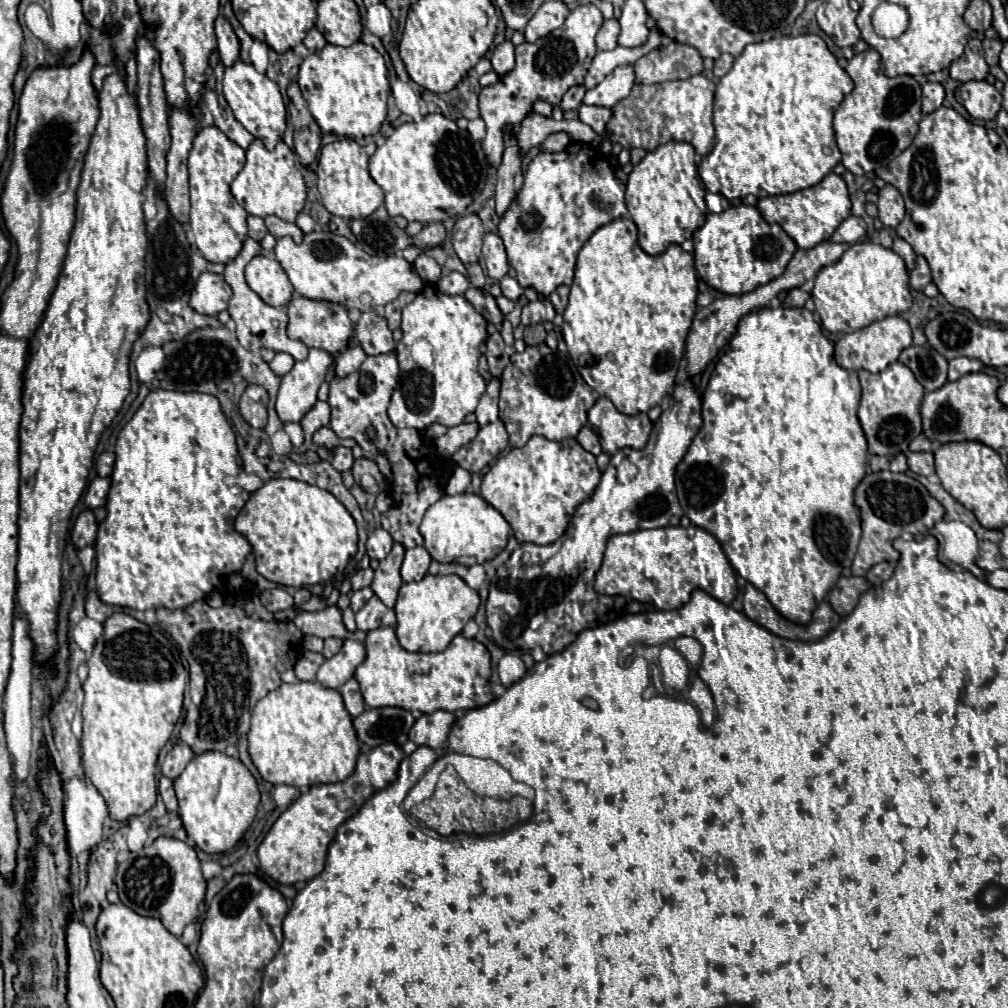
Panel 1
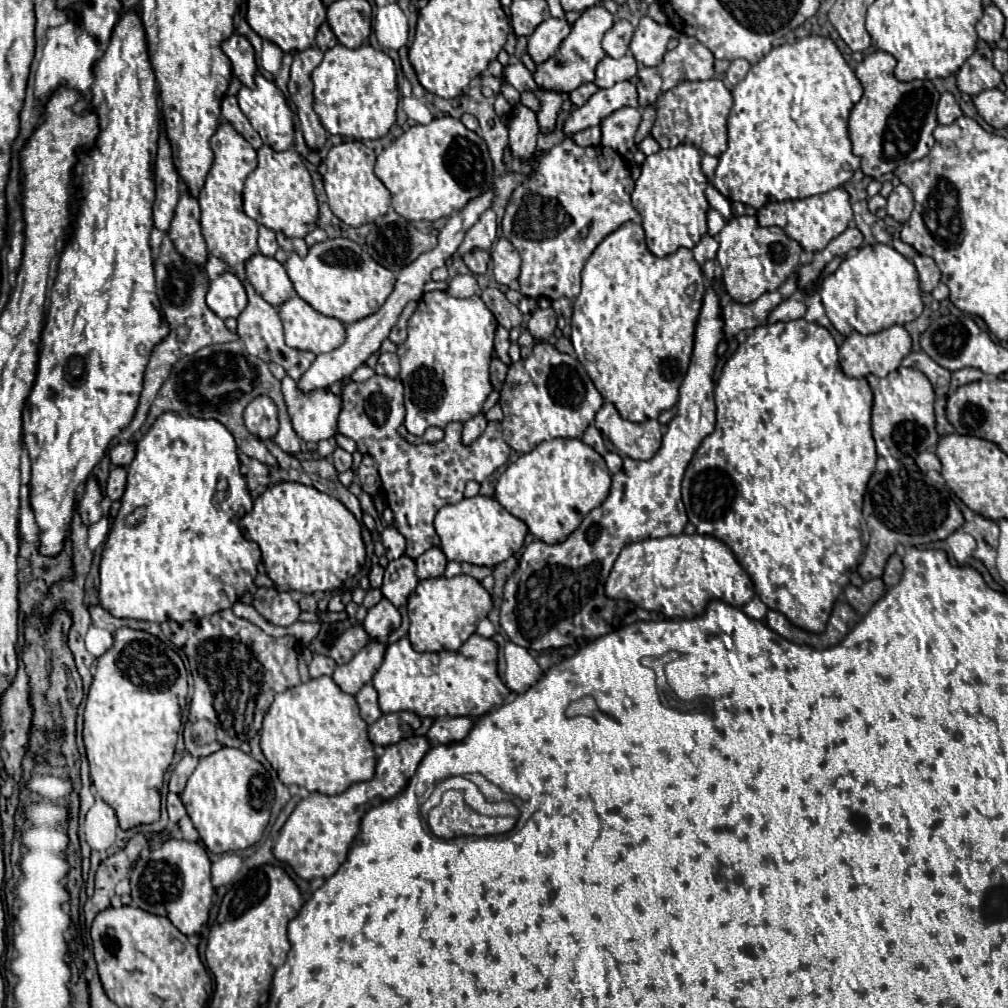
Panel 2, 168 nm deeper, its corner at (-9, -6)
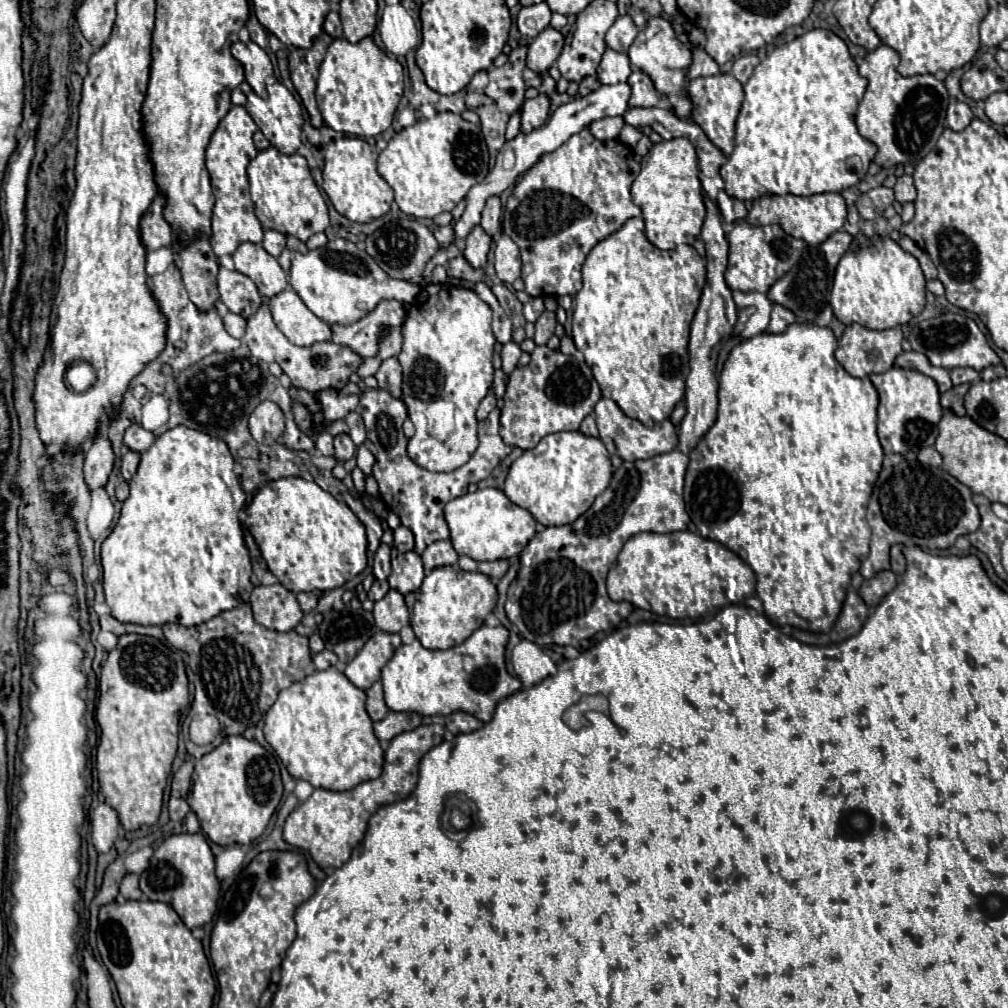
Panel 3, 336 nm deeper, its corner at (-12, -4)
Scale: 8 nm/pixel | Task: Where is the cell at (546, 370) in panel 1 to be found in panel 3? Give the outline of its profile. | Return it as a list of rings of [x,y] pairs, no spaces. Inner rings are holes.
[[[536,346],[530,364],[514,368],[514,372],[508,374],[504,408],[500,416],[500,436],[508,446],[530,450],[546,434],[578,430],[580,422],[594,412],[600,398],[602,394],[594,376],[584,376],[574,356],[566,356],[560,350],[550,350],[548,346]]]

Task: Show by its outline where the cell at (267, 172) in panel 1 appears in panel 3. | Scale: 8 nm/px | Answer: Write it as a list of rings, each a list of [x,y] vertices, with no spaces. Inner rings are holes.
[[[270,146],[268,150],[260,150],[248,166],[248,182],[254,202],[254,214],[266,230],[292,234],[298,240],[306,242],[312,234],[324,232],[330,224],[326,202],[310,176],[306,158],[298,152],[286,156],[280,154],[274,146]]]

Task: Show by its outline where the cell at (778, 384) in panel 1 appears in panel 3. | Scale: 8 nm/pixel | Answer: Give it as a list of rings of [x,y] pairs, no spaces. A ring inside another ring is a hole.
[[[790,324],[780,334],[758,334],[740,342],[728,356],[724,368],[718,376],[718,418],[716,424],[706,432],[706,436],[698,442],[698,446],[690,454],[690,464],[686,470],[684,484],[684,500],[686,510],[692,522],[698,526],[700,534],[710,540],[720,540],[732,552],[736,552],[756,574],[756,594],[764,604],[764,612],[770,620],[778,624],[788,624],[808,632],[828,632],[836,622],[846,590],[850,586],[852,572],[858,570],[862,558],[868,554],[870,544],[870,526],[866,518],[868,498],[872,494],[874,482],[882,468],[884,451],[876,436],[876,408],[878,408],[878,392],[869,377],[860,379],[850,376],[842,366],[838,374],[838,362],[834,358],[836,352],[836,336],[830,328],[820,328],[812,324]]]

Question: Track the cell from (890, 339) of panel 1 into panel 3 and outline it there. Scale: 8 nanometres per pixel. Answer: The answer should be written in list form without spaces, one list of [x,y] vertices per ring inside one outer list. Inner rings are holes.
[[[850,324],[846,326],[842,338],[838,340],[838,350],[836,350],[836,360],[844,366],[844,370],[854,376],[854,378],[866,378],[872,372],[888,372],[894,366],[896,356],[902,352],[902,330],[900,328],[888,328],[888,330],[868,330],[860,324]]]

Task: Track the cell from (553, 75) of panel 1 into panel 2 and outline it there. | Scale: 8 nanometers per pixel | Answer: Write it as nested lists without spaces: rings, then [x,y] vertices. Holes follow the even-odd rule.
[[[601,4],[587,8],[577,18],[577,22],[571,26],[571,34],[561,42],[559,50],[547,62],[537,66],[535,82],[543,88],[563,90],[563,92],[571,92],[585,82],[593,82],[595,80],[595,66],[605,56],[605,52],[601,48],[601,38],[613,26],[613,22],[615,22],[615,16],[609,10],[605,10]]]

